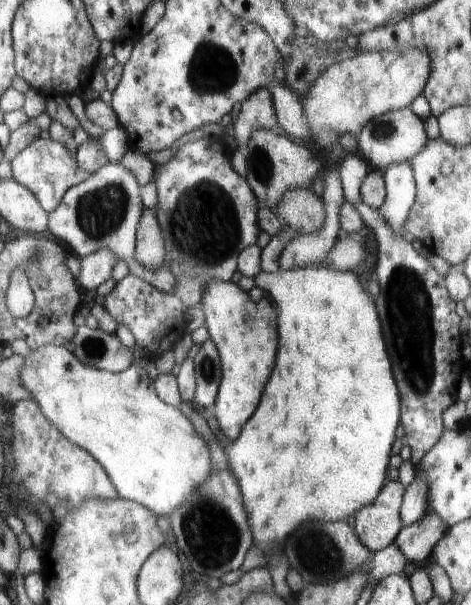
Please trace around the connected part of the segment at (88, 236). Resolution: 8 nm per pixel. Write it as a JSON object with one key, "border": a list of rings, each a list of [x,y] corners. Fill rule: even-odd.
{"border":[[[120,163],[106,164],[92,173],[88,180],[70,188],[58,207],[50,212],[50,235],[70,247],[78,258],[90,256],[98,250],[112,250],[117,255],[117,261],[127,261],[130,274],[150,282],[164,293],[171,294],[176,290],[177,281],[168,267],[151,272],[134,259],[136,227],[140,225],[142,209],[144,206],[135,175]]]}

